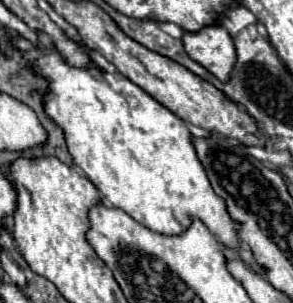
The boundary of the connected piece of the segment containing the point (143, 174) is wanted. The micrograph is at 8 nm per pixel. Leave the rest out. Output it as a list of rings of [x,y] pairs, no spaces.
[[[16,39],[16,45],[24,51],[28,65],[34,67],[36,73],[44,75],[50,83],[50,91],[46,97],[46,113],[64,129],[64,137],[74,165],[88,175],[88,179],[96,185],[96,189],[100,189],[100,195],[112,207],[122,209],[150,231],[162,235],[182,235],[192,225],[192,219],[200,219],[226,249],[236,253],[240,261],[244,261],[260,275],[266,273],[266,269],[254,263],[252,251],[242,247],[238,239],[240,225],[230,217],[226,201],[214,193],[202,163],[198,163],[198,157],[194,155],[192,135],[182,119],[178,119],[172,111],[152,99],[138,85],[130,83],[130,79],[114,79],[114,75],[104,73],[98,67],[66,67],[66,63],[58,59],[54,47],[34,47],[28,39]]]

